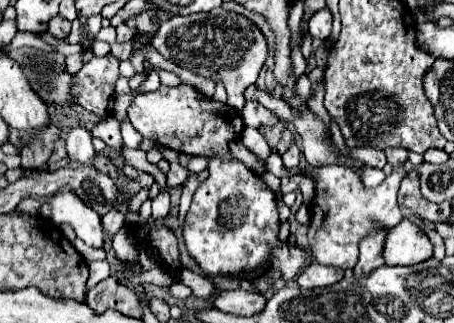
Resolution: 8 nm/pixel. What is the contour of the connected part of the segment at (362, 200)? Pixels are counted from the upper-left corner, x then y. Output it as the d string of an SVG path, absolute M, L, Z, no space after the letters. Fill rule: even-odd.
M324 166L324 168L308 168L316 182L314 194L314 214L310 220L308 240L312 244L314 258L324 266L334 266L340 270L354 268L358 260L358 242L372 230L384 226L394 228L402 218L402 210L398 206L398 188L400 180L406 176L404 166L394 166L392 174L378 188L364 188L360 178L342 166Z

